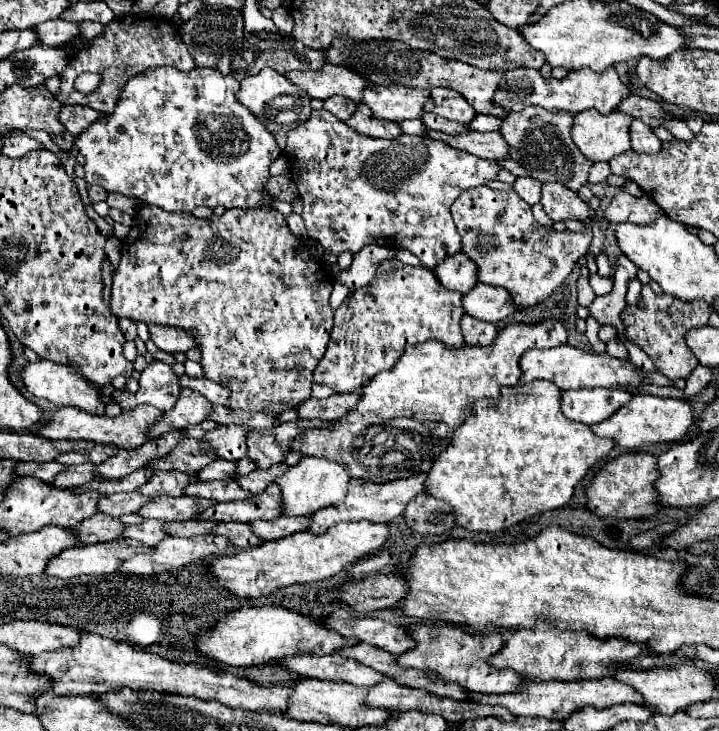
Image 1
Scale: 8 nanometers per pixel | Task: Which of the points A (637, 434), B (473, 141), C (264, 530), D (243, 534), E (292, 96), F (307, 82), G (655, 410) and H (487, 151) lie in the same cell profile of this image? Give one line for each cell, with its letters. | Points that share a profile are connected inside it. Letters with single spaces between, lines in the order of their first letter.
A G
B H
C
D
E
F

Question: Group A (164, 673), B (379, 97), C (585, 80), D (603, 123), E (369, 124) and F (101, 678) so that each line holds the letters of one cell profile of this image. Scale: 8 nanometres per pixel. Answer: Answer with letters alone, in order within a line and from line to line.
A F
B
C
D
E

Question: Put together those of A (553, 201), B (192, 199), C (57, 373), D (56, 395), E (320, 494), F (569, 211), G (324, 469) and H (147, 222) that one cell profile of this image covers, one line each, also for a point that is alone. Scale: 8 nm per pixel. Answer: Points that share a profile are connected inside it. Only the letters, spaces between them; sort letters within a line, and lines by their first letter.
A F
B
C D
E G
H

